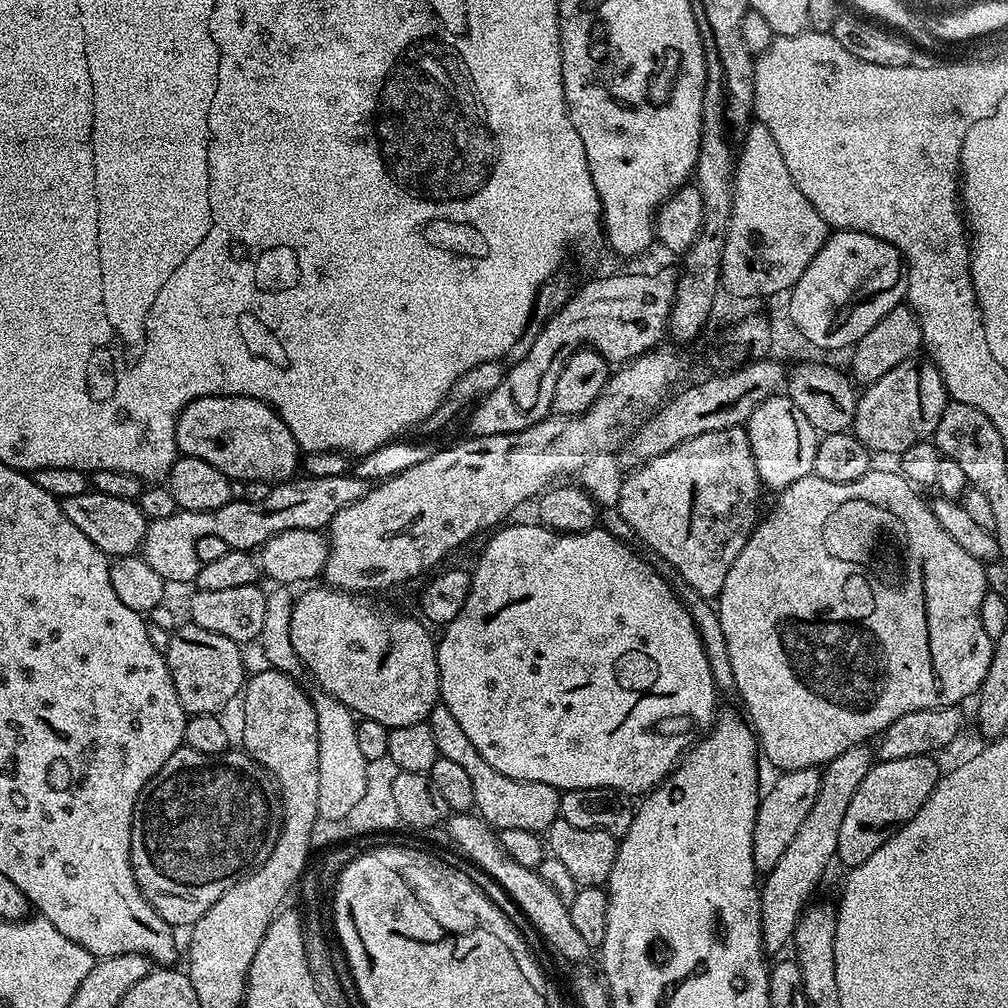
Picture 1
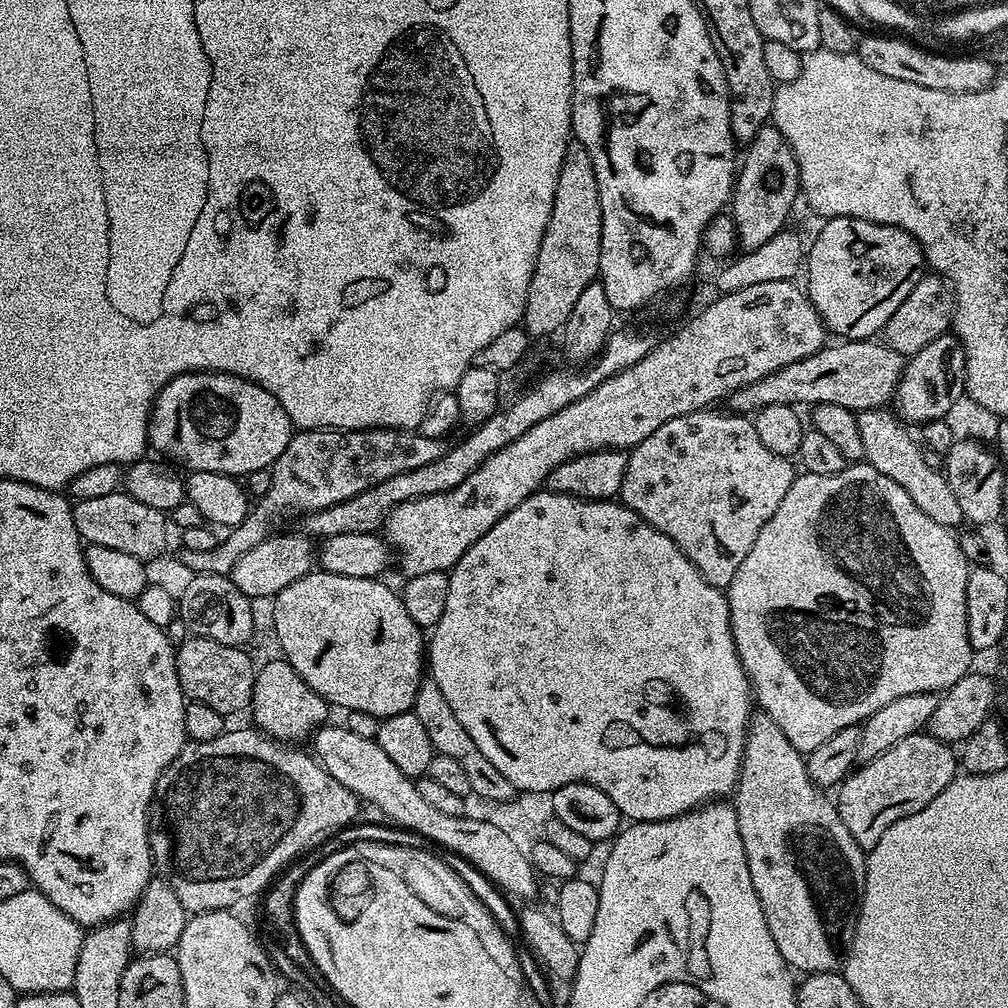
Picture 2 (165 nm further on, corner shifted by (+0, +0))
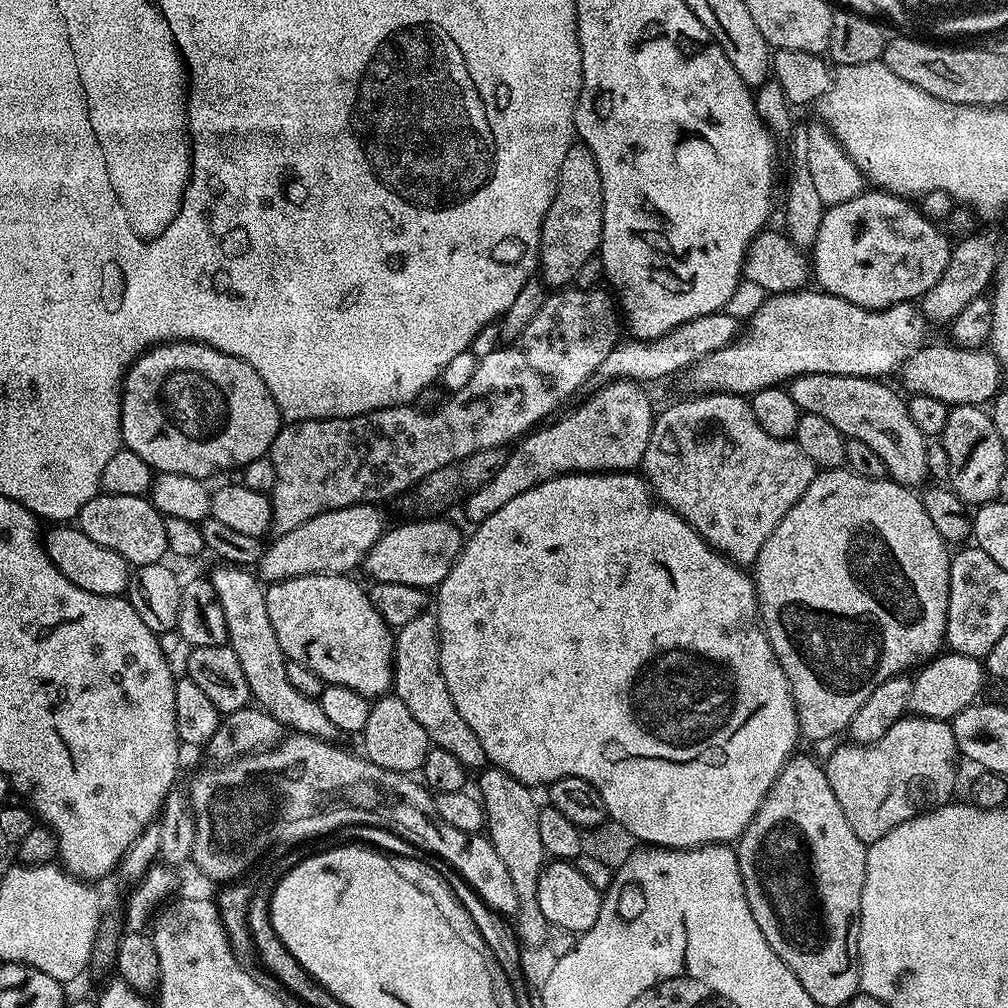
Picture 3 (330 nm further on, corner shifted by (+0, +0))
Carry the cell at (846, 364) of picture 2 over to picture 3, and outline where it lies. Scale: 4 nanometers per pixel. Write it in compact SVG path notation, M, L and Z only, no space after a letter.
M951 343L925 346L902 365L898 379L904 383L903 391L913 396L938 398L949 406L984 406L1001 391L1002 373L996 355L991 350L957 348Z

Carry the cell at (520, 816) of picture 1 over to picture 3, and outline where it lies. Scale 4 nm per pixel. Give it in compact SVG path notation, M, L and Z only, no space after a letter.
M424 611L414 622L406 622L395 633L392 650L392 688L410 714L418 718L418 726L426 730L429 745L450 750L458 762L462 762L469 770L480 770L485 767L486 757L482 750L482 742L478 742L474 730L466 726L466 718L458 714L450 699L450 690L446 690L446 678L442 678L440 669L440 631L435 615Z

